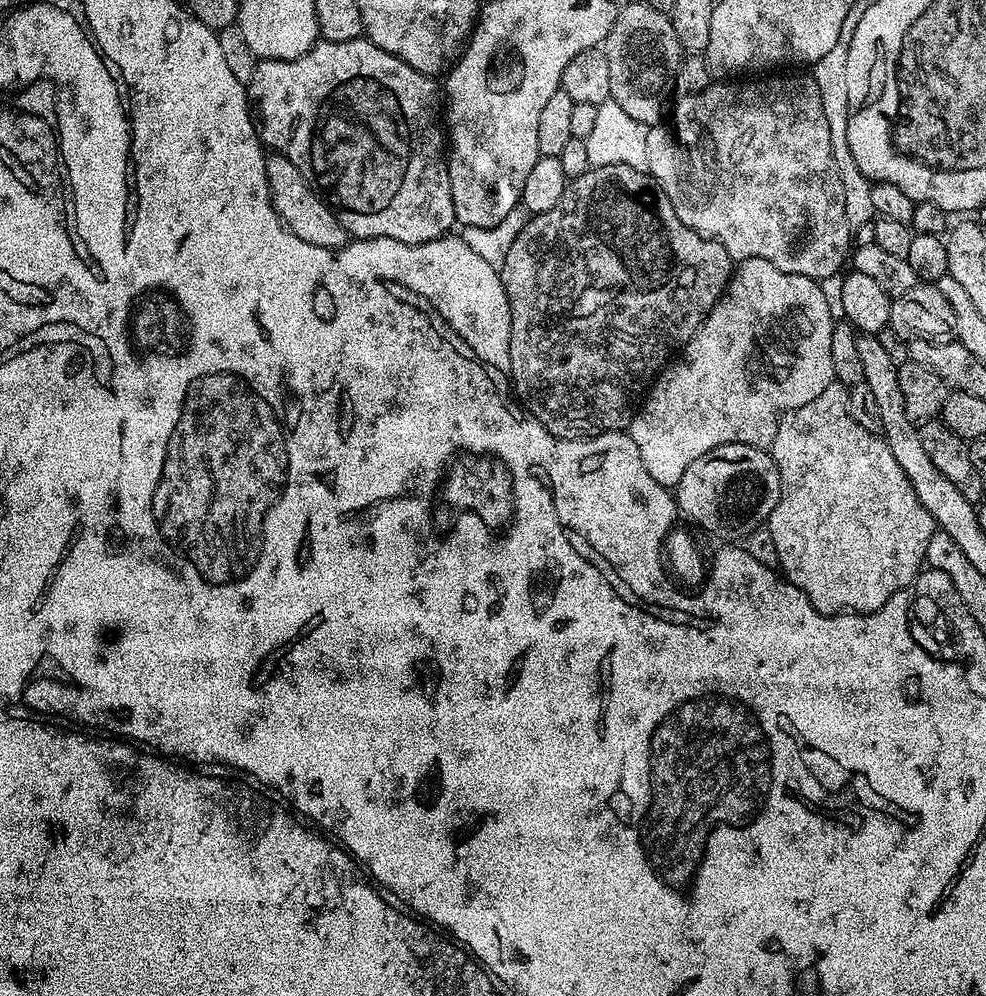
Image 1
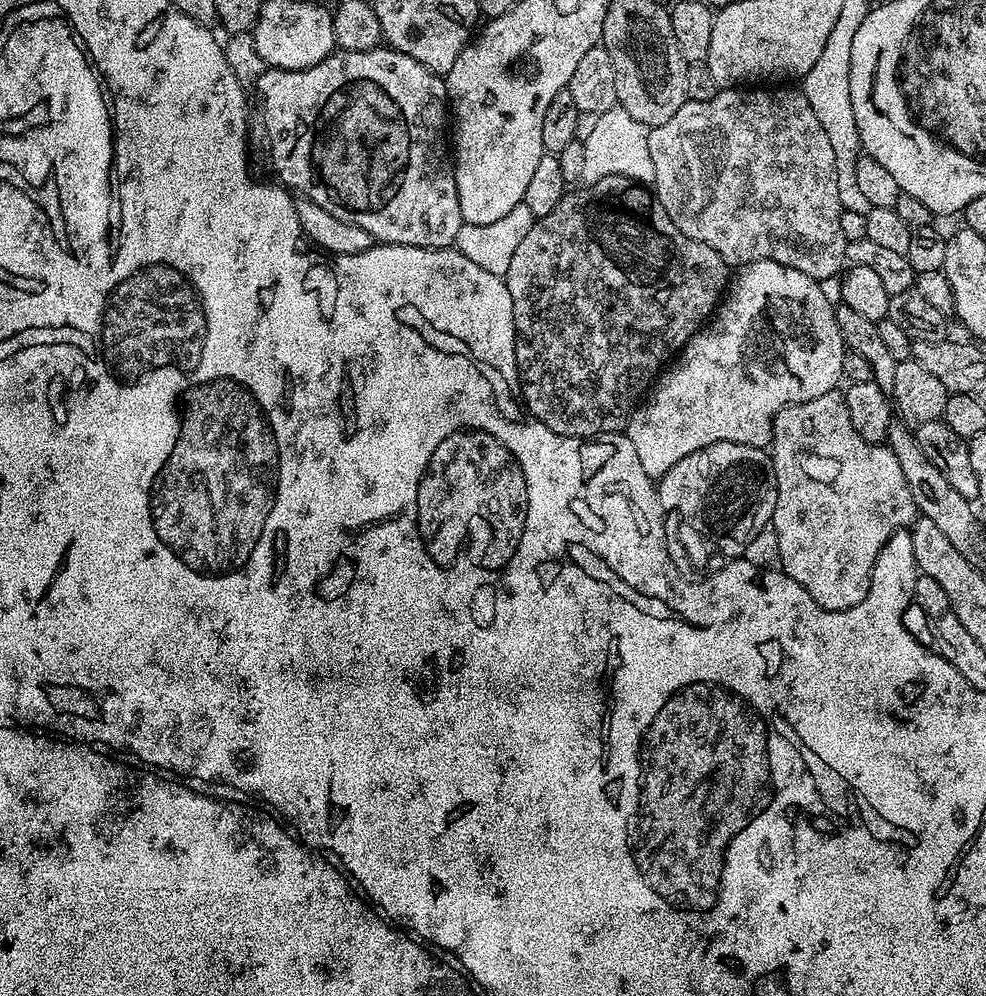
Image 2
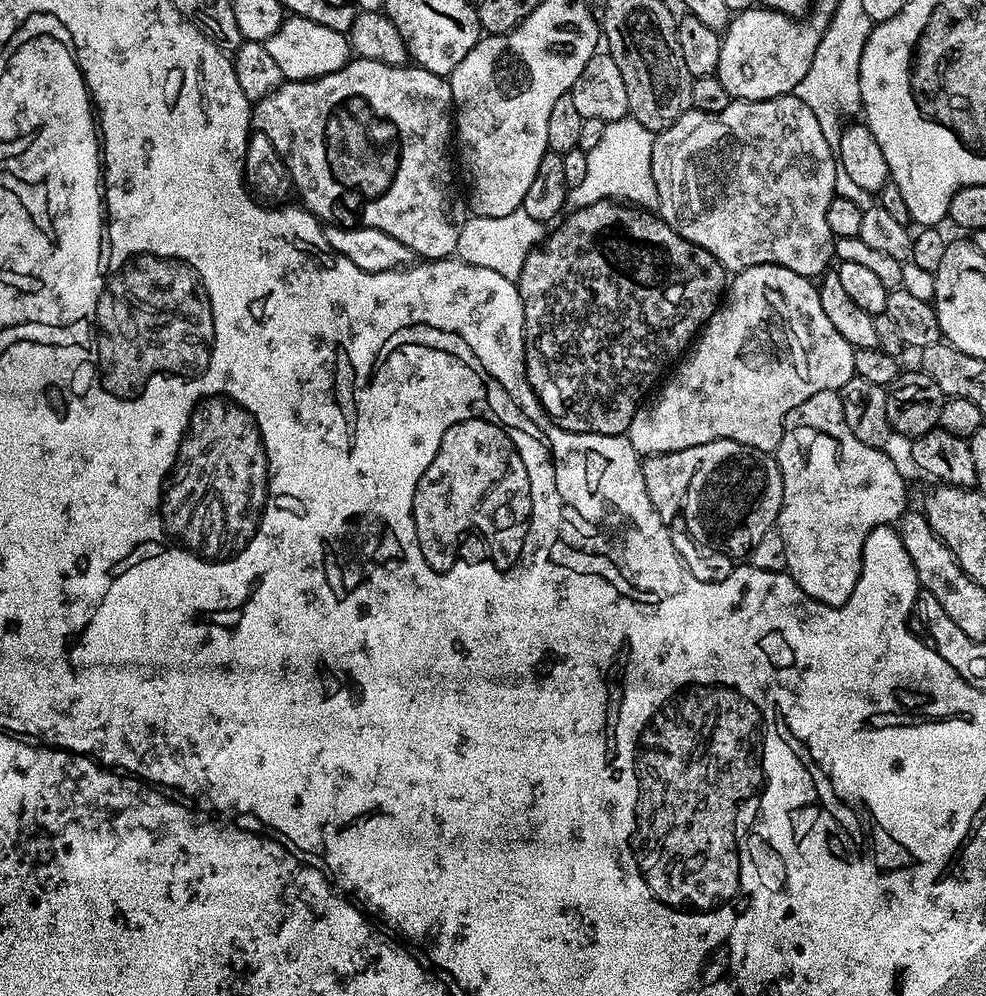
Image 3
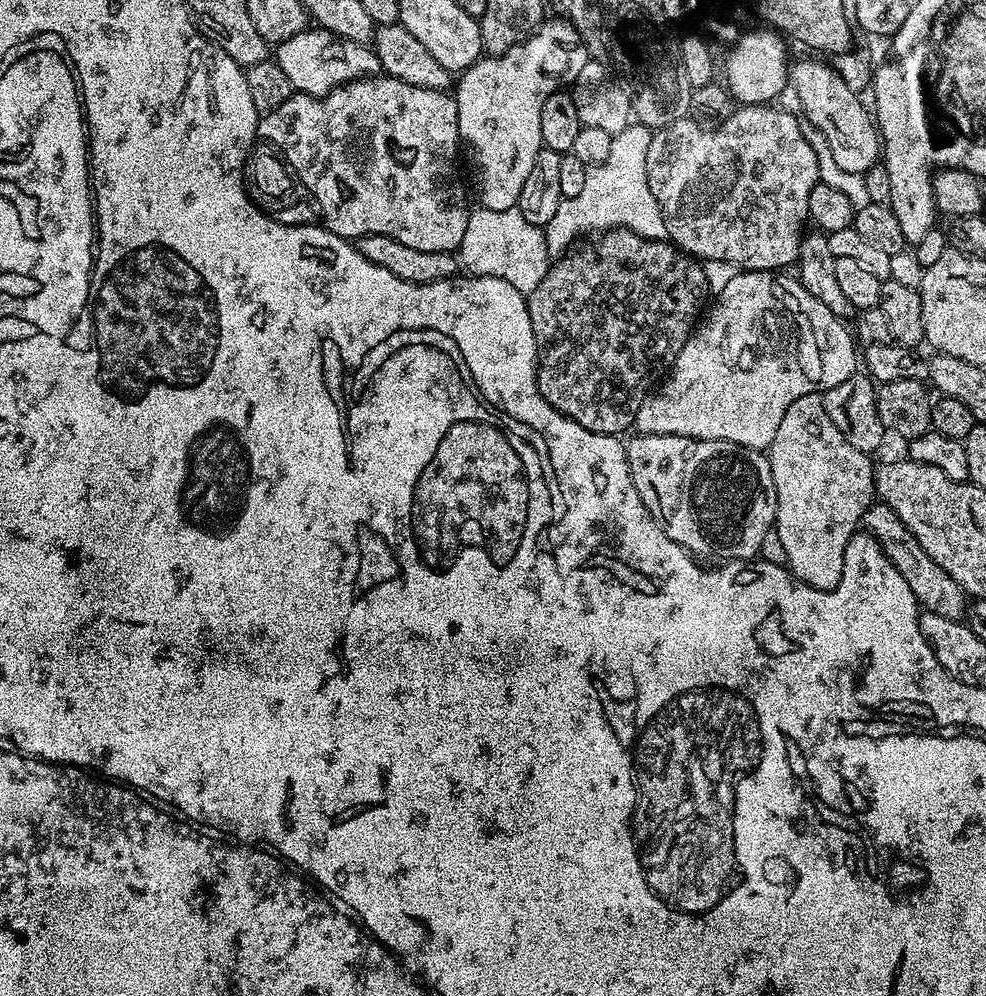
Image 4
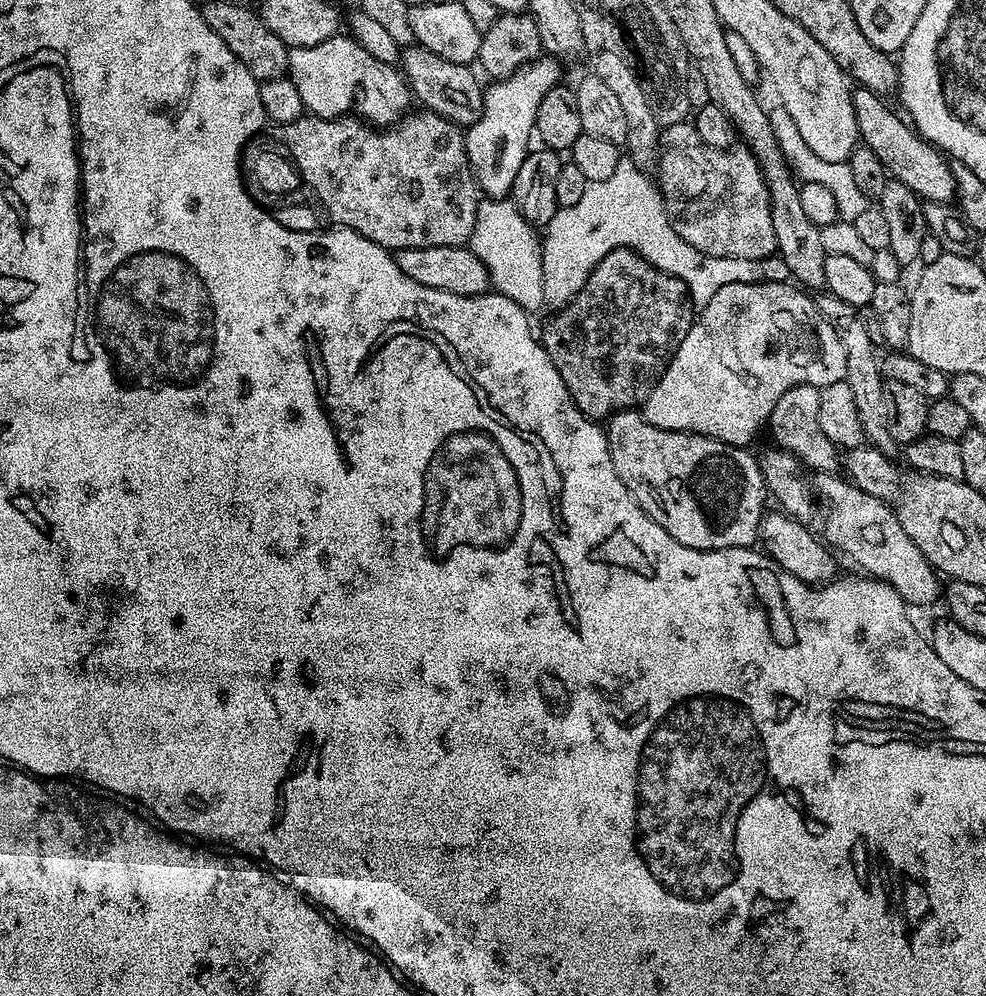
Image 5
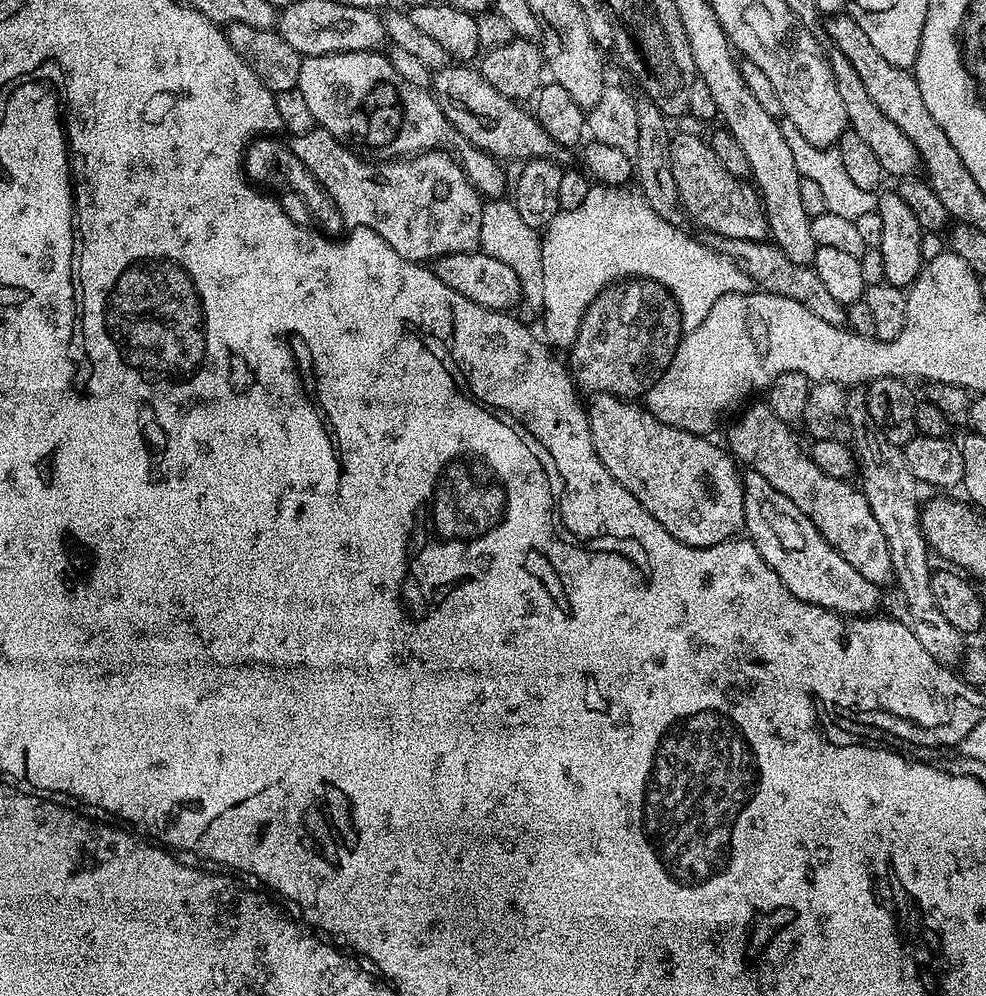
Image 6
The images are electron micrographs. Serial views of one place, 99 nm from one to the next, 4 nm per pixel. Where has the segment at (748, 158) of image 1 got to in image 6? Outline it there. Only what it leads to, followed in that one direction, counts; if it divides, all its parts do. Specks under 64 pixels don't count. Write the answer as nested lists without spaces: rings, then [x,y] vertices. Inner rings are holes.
[[[684,132],[681,136],[673,135],[668,145],[668,157],[674,174],[674,182],[678,186],[680,203],[683,211],[692,215],[696,224],[705,228],[705,233],[726,238],[746,238],[747,240],[762,240],[768,236],[768,219],[764,217],[764,205],[760,193],[751,183],[745,182],[741,177],[731,174],[721,166],[718,158],[714,158],[711,147],[704,144],[696,136]]]

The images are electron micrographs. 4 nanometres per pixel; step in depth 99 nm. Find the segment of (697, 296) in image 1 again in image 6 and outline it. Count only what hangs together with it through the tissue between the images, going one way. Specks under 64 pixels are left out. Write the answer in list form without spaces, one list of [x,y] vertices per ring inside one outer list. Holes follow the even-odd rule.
[[[625,278],[603,288],[590,302],[580,322],[580,329],[571,348],[567,349],[566,367],[581,393],[605,392],[621,398],[644,398],[658,382],[658,378],[670,366],[682,339],[680,308],[672,293],[653,280]]]

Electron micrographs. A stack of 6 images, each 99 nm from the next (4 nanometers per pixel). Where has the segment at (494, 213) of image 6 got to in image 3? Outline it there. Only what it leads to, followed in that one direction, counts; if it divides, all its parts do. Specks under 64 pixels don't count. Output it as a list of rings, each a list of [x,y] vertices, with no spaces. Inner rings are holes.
[[[523,207],[514,210],[514,214],[502,214],[502,218],[486,218],[472,214],[465,219],[462,234],[458,234],[455,255],[465,264],[482,266],[485,270],[502,274],[502,278],[519,281],[522,266],[526,266],[526,258],[545,235],[545,225],[530,218],[530,214],[526,214]]]

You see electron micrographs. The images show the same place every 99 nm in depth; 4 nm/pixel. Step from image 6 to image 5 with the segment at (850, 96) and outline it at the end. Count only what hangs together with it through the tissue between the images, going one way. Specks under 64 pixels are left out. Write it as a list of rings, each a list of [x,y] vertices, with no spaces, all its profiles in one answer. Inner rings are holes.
[[[856,86],[852,88],[852,101],[863,147],[874,150],[874,154],[882,158],[882,166],[888,171],[889,177],[902,182],[921,201],[952,204],[956,199],[956,183],[949,157],[923,140],[911,123],[888,105],[885,97],[876,96],[868,88]]]

